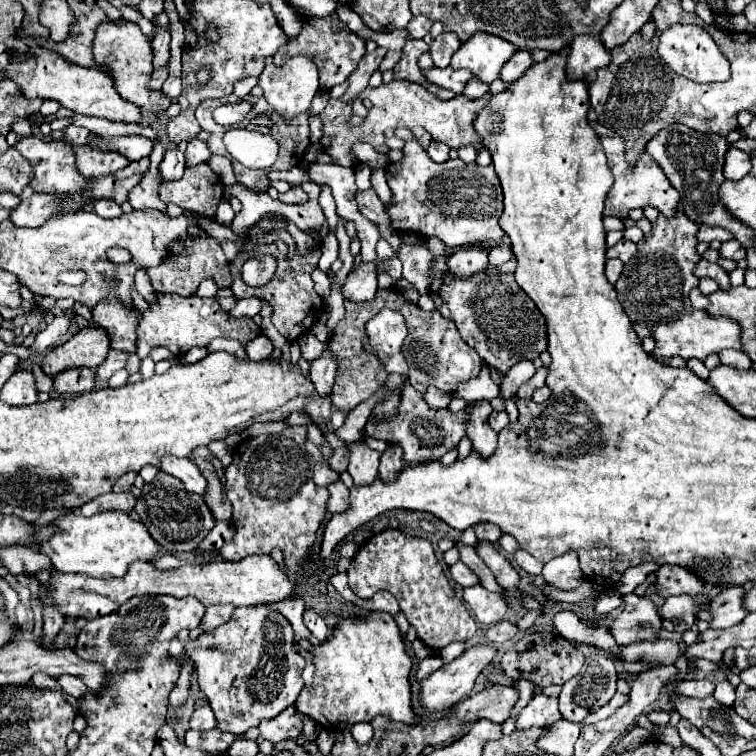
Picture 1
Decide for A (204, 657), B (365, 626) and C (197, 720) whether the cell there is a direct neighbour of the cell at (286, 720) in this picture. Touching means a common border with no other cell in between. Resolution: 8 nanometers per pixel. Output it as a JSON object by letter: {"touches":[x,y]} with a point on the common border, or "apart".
{"A":{"touches":[275,716]},"B":{"touches":[297,709]},"C":"apart"}

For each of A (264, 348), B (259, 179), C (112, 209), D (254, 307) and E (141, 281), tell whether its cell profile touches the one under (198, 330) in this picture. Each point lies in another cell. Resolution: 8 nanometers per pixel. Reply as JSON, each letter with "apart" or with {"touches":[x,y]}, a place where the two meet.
{"A":{"touches":[252,339]},"B":"apart","C":"apart","D":{"touches":[240,317]},"E":{"touches":[157,299]}}

